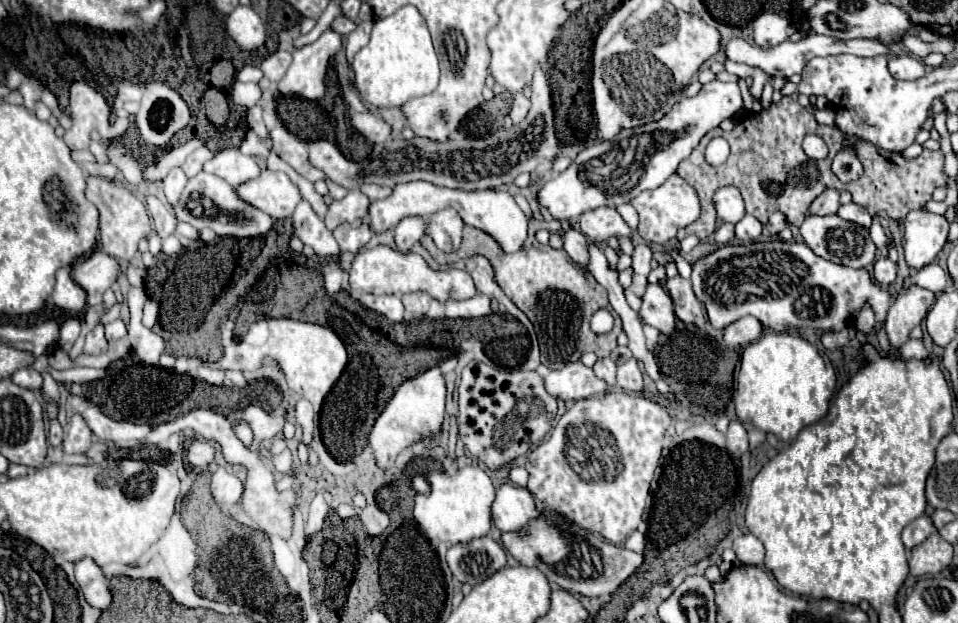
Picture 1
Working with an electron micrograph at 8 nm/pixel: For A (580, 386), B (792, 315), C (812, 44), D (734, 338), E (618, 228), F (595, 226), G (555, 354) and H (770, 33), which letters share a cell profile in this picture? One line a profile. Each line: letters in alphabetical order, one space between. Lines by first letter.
A
B
C
D
E F
G
H

